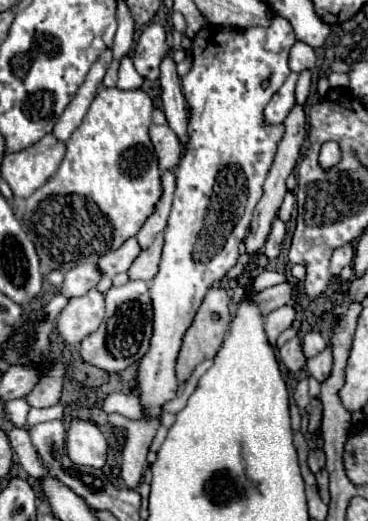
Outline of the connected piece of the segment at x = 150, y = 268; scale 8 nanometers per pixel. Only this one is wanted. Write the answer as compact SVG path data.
M162 233L154 239L154 245L148 251L142 251L132 267L128 269L128 277L130 279L142 279L142 281L152 281L158 273L158 265L160 265L160 255L162 255L162 245L164 245L164 237Z

